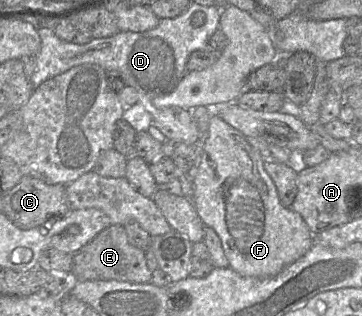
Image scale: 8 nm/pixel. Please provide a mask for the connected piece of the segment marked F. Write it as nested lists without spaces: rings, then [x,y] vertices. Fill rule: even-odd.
[[[212,115],[210,117],[206,139],[203,144],[202,153],[194,176],[194,194],[191,201],[203,224],[206,227],[212,228],[220,238],[224,253],[229,261],[229,267],[244,276],[275,276],[286,266],[302,257],[313,245],[313,234],[301,215],[291,207],[288,208],[281,204],[276,187],[272,179],[264,170],[264,163],[265,162],[254,147],[254,144],[251,144],[239,131],[226,124],[225,121],[217,115]]]

